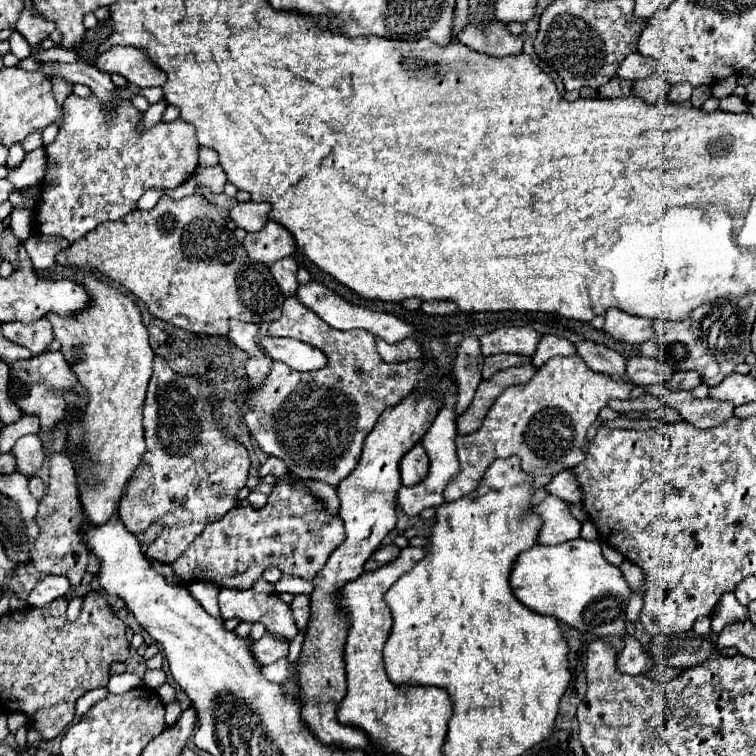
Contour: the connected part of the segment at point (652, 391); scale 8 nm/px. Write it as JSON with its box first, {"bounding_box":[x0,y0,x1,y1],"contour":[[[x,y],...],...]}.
{"bounding_box":[643,383,733,429],"contour":[[[665,383],[659,385],[647,385],[643,387],[647,395],[659,397],[665,405],[675,407],[685,421],[699,429],[709,429],[725,423],[727,419],[733,417],[733,403],[729,401],[715,401],[711,397],[705,399],[695,399],[691,397],[689,391],[669,391]]]}

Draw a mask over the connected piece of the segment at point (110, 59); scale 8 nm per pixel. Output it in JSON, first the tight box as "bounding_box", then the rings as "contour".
{"bounding_box":[97,47,167,87],"contour":[[[111,47],[99,55],[97,67],[105,73],[117,73],[139,87],[161,87],[167,79],[137,47]]]}

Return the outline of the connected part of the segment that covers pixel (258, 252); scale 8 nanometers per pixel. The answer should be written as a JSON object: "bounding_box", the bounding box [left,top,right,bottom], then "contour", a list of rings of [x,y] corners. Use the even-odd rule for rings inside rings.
{"bounding_box":[243,221,295,265],"contour":[[[269,221],[261,231],[247,233],[243,247],[253,261],[271,265],[295,253],[295,239],[289,231],[285,231],[285,227],[275,221]]]}

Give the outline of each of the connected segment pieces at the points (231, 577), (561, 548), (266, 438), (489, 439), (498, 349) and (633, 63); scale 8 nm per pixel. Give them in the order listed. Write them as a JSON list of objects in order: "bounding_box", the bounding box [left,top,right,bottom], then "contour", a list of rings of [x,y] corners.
[{"bounding_box":[171,479,345,589],"contour":[[[277,479],[269,503],[263,509],[233,507],[223,519],[209,523],[209,527],[205,527],[205,531],[187,547],[185,555],[171,563],[171,569],[183,583],[205,579],[219,587],[235,589],[251,589],[269,567],[281,567],[287,575],[311,581],[343,539],[345,531],[341,517],[329,515],[321,501],[303,485]]]},{"bounding_box":[509,537,631,637],"contour":[[[579,537],[561,545],[533,545],[515,559],[509,583],[513,595],[541,615],[551,615],[595,637],[623,637],[625,633],[625,609],[631,589],[621,569],[605,561],[599,541]]]},{"bounding_box":[241,297,437,487],"contour":[[[289,297],[283,303],[283,315],[279,319],[279,334],[270,333],[269,328],[268,334],[272,337],[293,337],[293,339],[311,343],[313,347],[325,353],[327,365],[311,373],[297,373],[297,371],[291,371],[285,363],[273,361],[265,383],[253,387],[249,385],[249,381],[245,381],[247,399],[241,405],[243,423],[247,425],[249,433],[255,437],[259,449],[265,451],[267,455],[283,459],[291,473],[303,479],[321,479],[333,487],[337,487],[359,463],[363,441],[373,429],[373,425],[377,423],[379,415],[387,407],[405,399],[417,385],[417,379],[425,379],[425,375],[437,373],[437,363],[431,359],[429,361],[417,359],[417,361],[405,361],[405,363],[383,361],[375,349],[375,337],[369,331],[333,329],[323,319],[319,319],[319,315],[313,315],[309,307],[305,307],[303,303],[297,303],[295,297]]]},{"bounding_box":[445,355,629,501],"contour":[[[579,355],[549,359],[545,367],[537,369],[537,375],[529,383],[505,389],[475,433],[457,435],[455,445],[461,471],[447,485],[445,501],[457,501],[475,491],[487,467],[499,457],[505,459],[509,455],[517,455],[521,459],[521,471],[531,477],[553,477],[561,471],[573,469],[585,459],[581,449],[585,433],[597,421],[599,411],[607,407],[609,399],[629,399],[629,393],[629,383],[589,371],[587,363],[581,363]]]},{"bounding_box":[479,327,541,357],"contour":[[[499,327],[483,335],[479,341],[481,341],[481,353],[485,357],[497,355],[497,353],[531,357],[537,349],[539,339],[541,339],[541,333],[533,331],[531,327]]]},{"bounding_box":[617,53,657,81],"contour":[[[633,53],[629,55],[619,71],[617,71],[617,77],[621,79],[629,79],[629,81],[637,81],[637,79],[647,79],[649,75],[653,75],[657,69],[655,69],[655,61],[649,59],[649,57],[643,57],[641,53]]]}]

